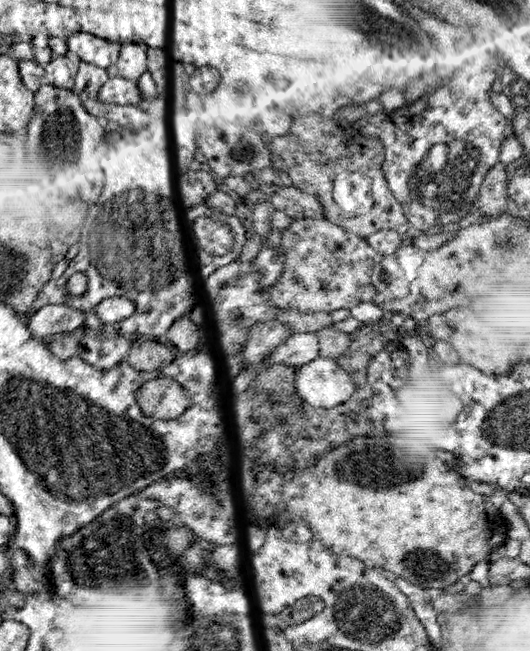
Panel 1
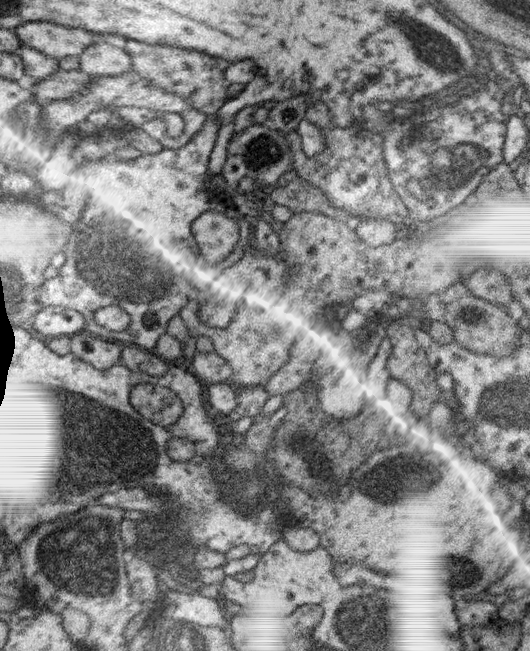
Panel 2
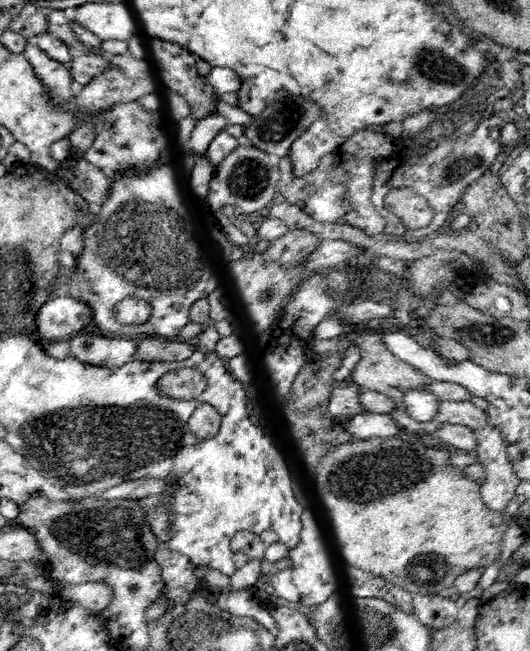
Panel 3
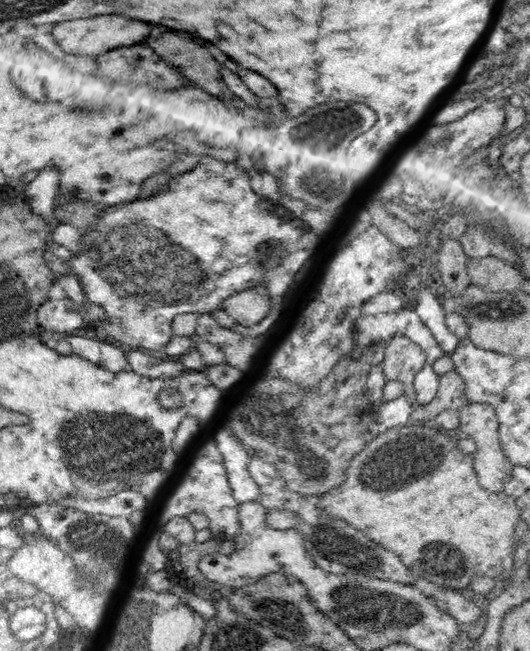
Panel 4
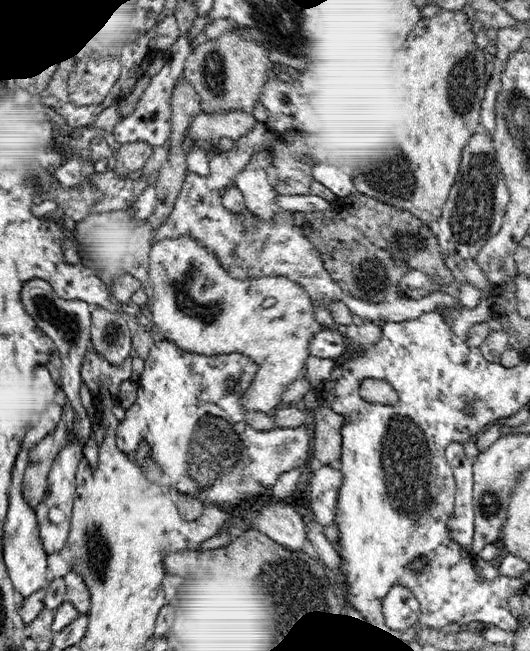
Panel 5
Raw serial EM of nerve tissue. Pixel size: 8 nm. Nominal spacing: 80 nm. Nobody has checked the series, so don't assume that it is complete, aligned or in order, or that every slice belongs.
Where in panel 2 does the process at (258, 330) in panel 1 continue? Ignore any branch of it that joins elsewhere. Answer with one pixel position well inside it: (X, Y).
(295, 374)

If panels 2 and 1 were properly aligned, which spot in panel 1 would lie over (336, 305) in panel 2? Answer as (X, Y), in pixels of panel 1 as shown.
(338, 307)

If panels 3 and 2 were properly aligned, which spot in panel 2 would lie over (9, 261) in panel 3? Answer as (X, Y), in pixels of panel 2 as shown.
(7, 276)

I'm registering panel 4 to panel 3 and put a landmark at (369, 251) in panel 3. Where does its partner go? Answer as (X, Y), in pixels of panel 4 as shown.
(392, 221)

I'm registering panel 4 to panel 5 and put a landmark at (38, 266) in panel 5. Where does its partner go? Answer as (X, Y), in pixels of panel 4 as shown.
(388, 121)

